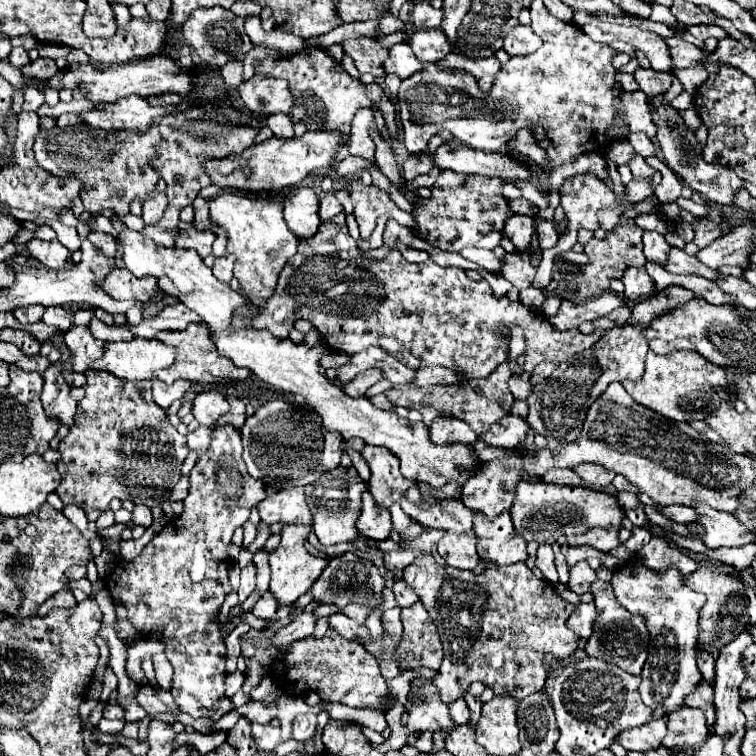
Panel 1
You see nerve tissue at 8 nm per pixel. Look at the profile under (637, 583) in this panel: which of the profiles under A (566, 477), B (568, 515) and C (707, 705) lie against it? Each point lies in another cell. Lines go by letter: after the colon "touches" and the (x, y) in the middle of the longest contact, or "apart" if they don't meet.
A: apart
B: apart
C: touches (693, 692)

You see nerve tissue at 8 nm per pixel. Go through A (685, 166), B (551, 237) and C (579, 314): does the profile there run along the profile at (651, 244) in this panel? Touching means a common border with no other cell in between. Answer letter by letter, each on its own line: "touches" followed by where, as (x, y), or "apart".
A: apart
B: apart
C: apart

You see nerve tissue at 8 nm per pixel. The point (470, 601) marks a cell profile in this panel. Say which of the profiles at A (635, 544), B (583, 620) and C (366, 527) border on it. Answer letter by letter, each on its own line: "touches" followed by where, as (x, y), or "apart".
A: apart
B: touches (569, 626)
C: apart

